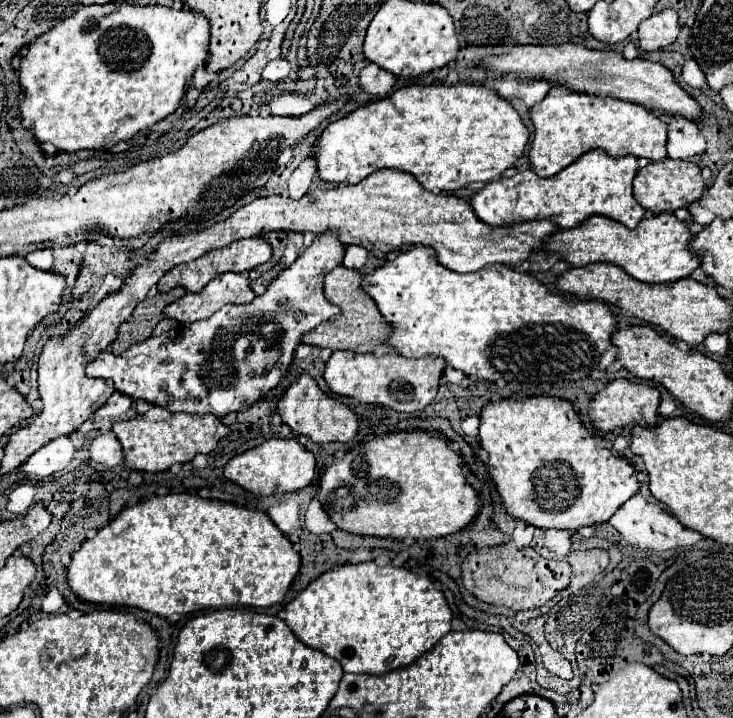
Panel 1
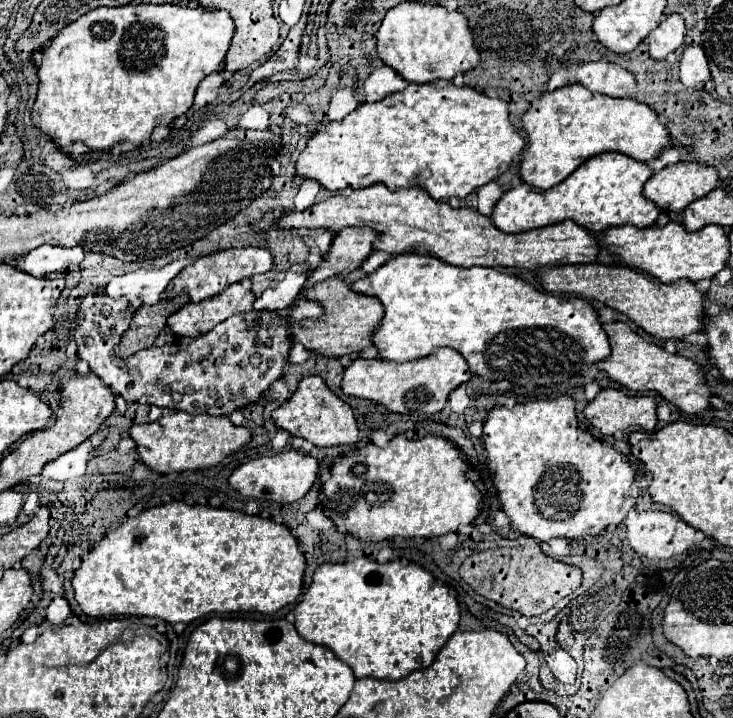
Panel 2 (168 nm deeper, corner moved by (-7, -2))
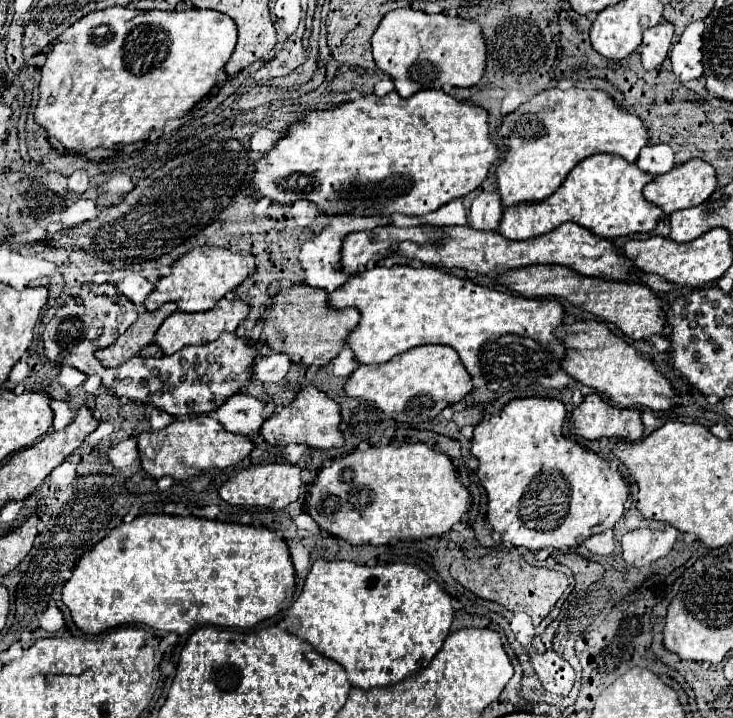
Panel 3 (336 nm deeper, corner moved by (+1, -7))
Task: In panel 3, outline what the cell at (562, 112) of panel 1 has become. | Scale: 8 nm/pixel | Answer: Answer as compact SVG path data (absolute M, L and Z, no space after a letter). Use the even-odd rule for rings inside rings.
M545 89L517 111L505 115L499 131L505 149L503 163L497 167L497 189L505 207L547 199L583 159L597 153L613 153L635 163L641 149L649 143L643 121L597 89Z

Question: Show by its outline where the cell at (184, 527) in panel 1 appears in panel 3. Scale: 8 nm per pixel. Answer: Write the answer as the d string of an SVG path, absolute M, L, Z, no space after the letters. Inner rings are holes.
M165 513L139 515L131 523L121 523L91 551L87 551L73 577L63 587L63 603L71 611L75 625L83 633L103 633L105 629L143 623L161 631L185 633L199 625L253 627L289 607L295 593L295 569L287 543L267 527L211 521L203 517L177 517Z

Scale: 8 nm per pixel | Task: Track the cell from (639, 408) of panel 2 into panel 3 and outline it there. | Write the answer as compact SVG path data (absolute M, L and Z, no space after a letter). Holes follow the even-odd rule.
M597 393L587 395L571 415L571 433L585 439L625 437L637 441L643 435L639 409L617 409Z

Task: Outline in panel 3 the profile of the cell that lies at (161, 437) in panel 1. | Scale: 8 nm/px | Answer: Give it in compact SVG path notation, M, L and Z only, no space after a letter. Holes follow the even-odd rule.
M199 415L199 417L175 419L165 429L137 435L137 449L139 449L141 467L147 475L155 479L161 479L163 475L169 475L173 479L193 479L203 471L209 471L211 467L223 469L239 463L251 453L253 443L245 435L235 435L225 431L217 419L209 415L203 417Z

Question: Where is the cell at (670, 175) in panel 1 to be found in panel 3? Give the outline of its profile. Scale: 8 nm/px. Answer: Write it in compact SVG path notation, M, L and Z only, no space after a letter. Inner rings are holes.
M691 159L669 173L655 177L645 185L643 195L649 203L655 203L671 215L673 211L701 205L715 187L715 169L701 159Z

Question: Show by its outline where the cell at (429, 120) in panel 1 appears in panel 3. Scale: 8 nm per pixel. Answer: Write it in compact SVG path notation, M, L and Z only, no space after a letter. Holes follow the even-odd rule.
M425 89L415 93L409 99L399 97L397 91L391 91L385 97L377 97L377 95L363 95L355 101L349 103L341 103L331 111L311 111L303 123L295 123L289 127L287 135L283 139L277 141L277 145L261 159L255 163L255 175L253 175L253 195L255 197L269 197L275 203L295 203L299 199L307 199L313 201L319 211L327 213L327 215L337 215L337 213L349 213L349 215L391 215L391 213L403 213L403 215L425 215L431 213L435 209L439 209L441 205L457 199L457 197L465 197L467 193L475 191L489 173L489 167L499 159L501 149L493 143L491 135L489 135L489 113L473 103L467 101L459 101L453 95L447 95L445 91L437 91L437 89Z

